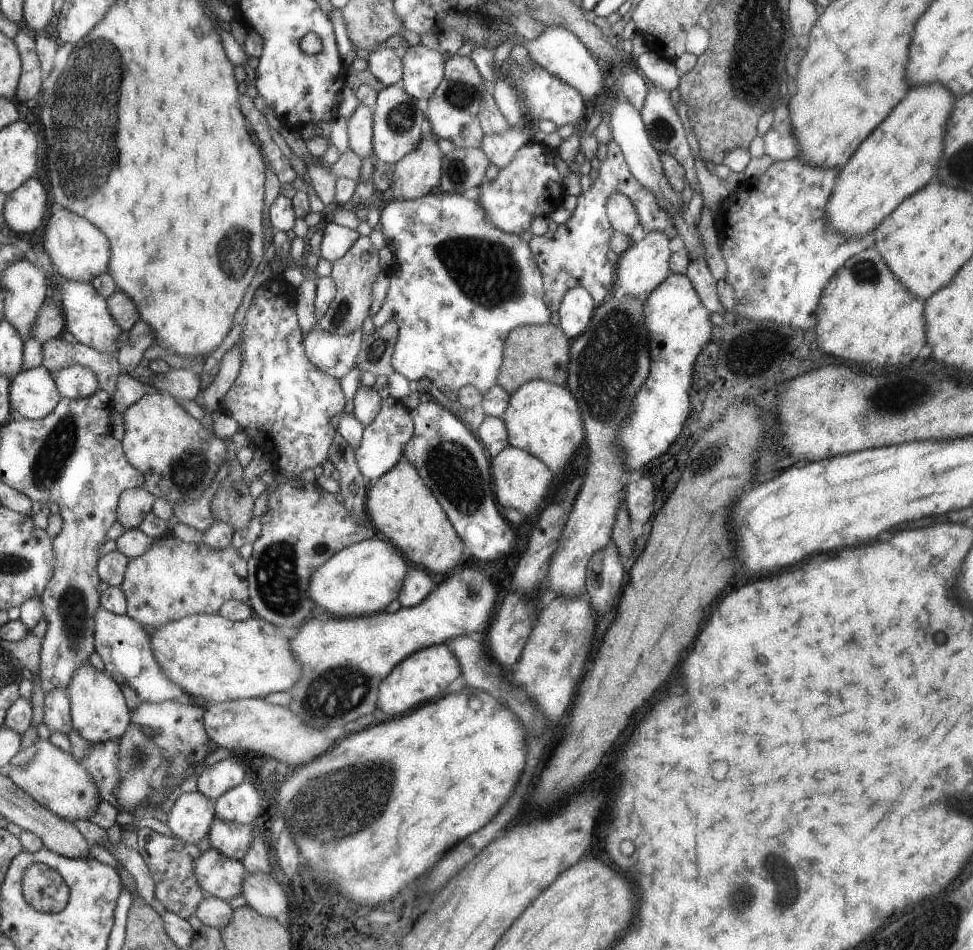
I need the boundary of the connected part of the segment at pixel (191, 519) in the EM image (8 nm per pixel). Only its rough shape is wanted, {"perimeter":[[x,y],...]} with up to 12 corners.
{"perimeter":[[216,483],[198,500],[175,503],[173,514],[204,534],[214,522]]}

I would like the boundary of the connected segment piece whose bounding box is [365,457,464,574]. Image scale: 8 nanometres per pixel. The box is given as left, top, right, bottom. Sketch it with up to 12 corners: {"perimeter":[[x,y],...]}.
{"perimeter":[[404,457],[368,485],[366,514],[412,565],[444,574],[462,541]]}

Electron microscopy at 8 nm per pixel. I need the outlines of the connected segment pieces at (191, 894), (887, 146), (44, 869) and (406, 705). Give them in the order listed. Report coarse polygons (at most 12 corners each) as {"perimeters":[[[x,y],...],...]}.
{"perimeters":[[[138,829],[155,898],[188,920],[207,894],[194,843]],[[956,96],[905,98],[840,168],[830,227],[869,235],[930,182]],[[46,863],[23,878],[29,903],[61,913],[71,901],[64,875]],[[446,643],[407,656],[381,682],[378,708],[401,716],[460,678]]]}

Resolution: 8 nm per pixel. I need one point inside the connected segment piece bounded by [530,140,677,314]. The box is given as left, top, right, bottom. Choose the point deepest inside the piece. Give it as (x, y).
(577, 254)

